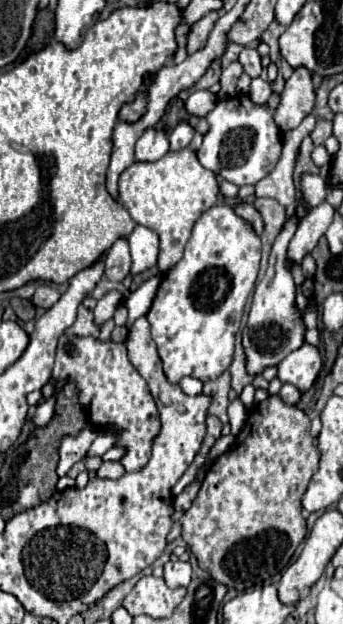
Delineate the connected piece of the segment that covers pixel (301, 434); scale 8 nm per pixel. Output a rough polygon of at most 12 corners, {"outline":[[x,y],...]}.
{"outline":[[256,404],[180,518],[200,568],[272,584],[306,536],[310,418]]}

